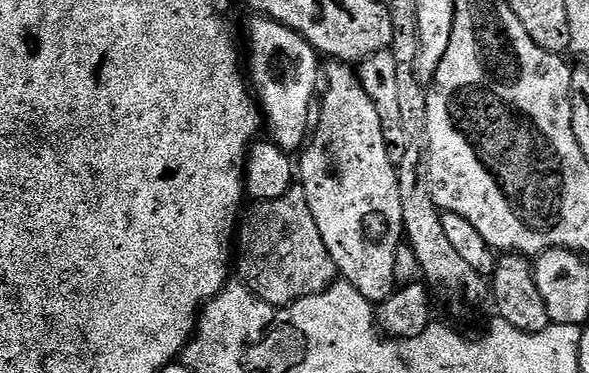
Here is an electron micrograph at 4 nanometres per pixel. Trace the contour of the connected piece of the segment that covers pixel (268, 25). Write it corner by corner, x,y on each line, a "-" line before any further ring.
253,18
249,24
249,56
247,52
247,80
263,113
264,123
269,124
272,143
284,152
293,154
306,143
306,132
311,126
311,105
319,92
319,73
323,67
319,53
295,30
268,18

